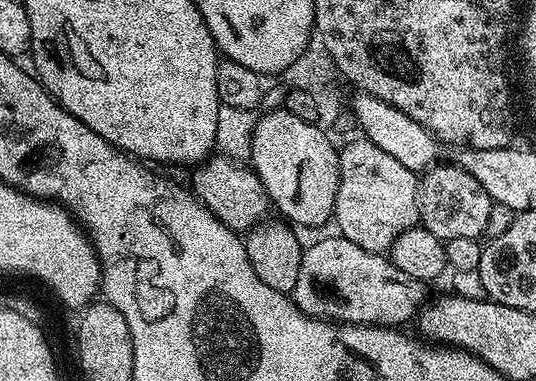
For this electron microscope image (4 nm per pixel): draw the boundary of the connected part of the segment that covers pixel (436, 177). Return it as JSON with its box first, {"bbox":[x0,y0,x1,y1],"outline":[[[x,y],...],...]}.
{"bbox":[419,166,492,242],"outline":[[[433,166],[419,177],[420,224],[434,238],[445,242],[454,238],[480,240],[487,233],[492,199],[478,186],[478,178],[459,166]]]}

